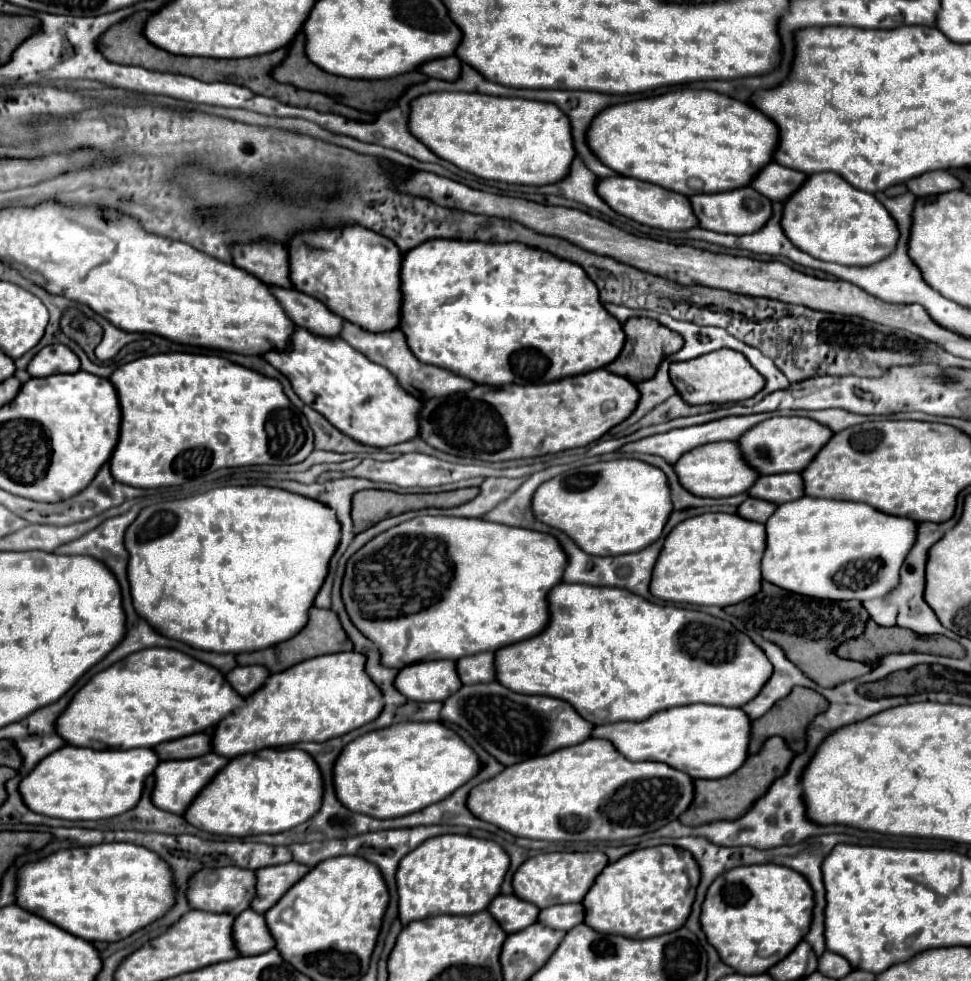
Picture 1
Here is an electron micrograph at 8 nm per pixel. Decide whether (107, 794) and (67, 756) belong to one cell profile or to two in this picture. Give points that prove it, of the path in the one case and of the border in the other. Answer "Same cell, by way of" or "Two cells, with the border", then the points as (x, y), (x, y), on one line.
Same cell, by way of (106, 798)

